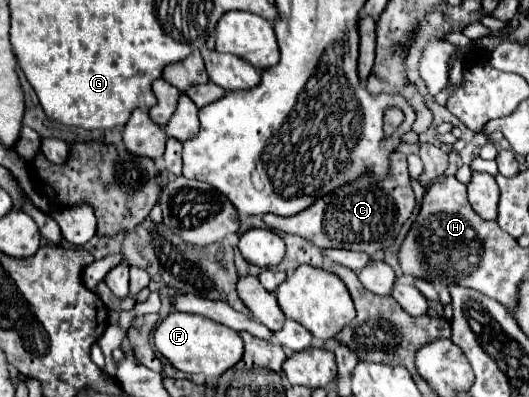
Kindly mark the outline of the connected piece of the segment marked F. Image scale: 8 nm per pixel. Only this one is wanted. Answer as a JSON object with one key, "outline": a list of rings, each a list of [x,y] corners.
{"outline":[[[170,313],[154,331],[154,345],[164,355],[172,367],[176,367],[182,373],[204,373],[206,377],[218,379],[226,369],[234,367],[244,353],[244,345],[240,335],[222,325],[214,323],[212,319],[206,319],[202,315],[186,315],[186,313]]]}

